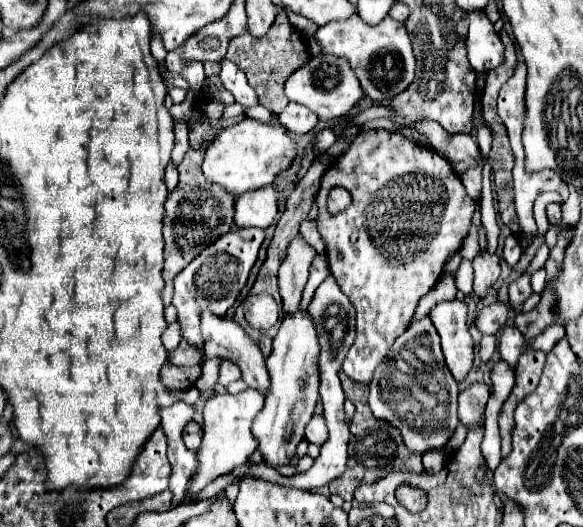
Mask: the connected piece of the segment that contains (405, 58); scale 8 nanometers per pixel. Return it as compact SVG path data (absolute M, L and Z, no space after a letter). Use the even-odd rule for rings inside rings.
M352 16L344 22L330 22L328 26L318 28L314 34L326 54L344 56L352 62L352 70L360 78L362 90L374 102L388 102L396 94L404 92L414 80L416 58L412 54L412 44L402 22L386 16L378 26L368 26L360 16Z

